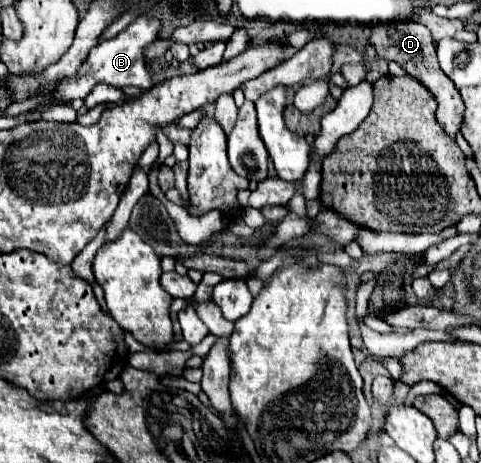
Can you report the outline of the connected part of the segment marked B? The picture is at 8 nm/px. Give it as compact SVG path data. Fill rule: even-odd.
M140 16L136 22L132 22L126 30L122 30L116 38L110 40L102 40L88 56L86 64L82 64L82 68L66 78L62 84L58 84L56 92L58 98L50 104L60 104L60 102L72 102L74 98L86 98L90 94L90 90L94 88L94 84L110 84L116 88L124 88L124 86L136 86L142 90L148 90L152 86L150 74L146 70L146 60L144 60L144 50L158 38L158 32L162 28L162 18L158 16Z

